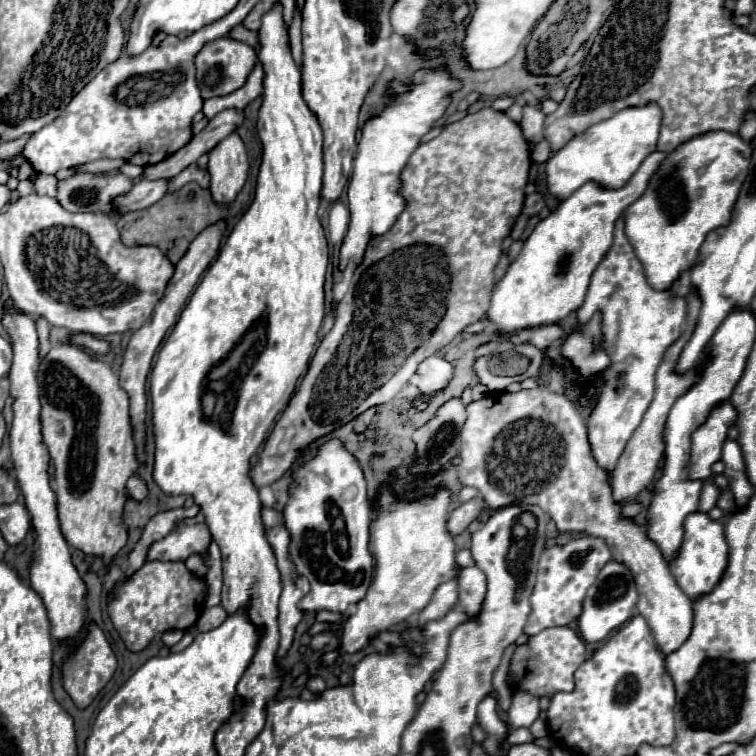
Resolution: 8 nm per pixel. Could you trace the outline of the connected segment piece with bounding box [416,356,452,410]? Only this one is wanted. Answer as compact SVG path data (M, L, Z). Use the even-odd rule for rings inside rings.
M430 356L430 358L426 358L426 360L418 366L418 372L422 374L422 380L420 380L420 384L418 384L422 396L418 398L416 408L418 408L418 410L424 410L426 404L424 404L422 400L428 398L428 396L432 396L432 392L442 390L442 388L448 384L448 380L450 380L450 376L452 376L452 366L450 366L444 358L440 358L440 356Z

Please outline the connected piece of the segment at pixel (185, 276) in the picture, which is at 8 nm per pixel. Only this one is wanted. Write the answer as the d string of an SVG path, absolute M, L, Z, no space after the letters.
M218 220L214 222L212 226L204 228L190 244L188 252L182 256L182 260L176 264L176 272L172 276L172 280L168 282L168 288L164 292L164 298L156 304L150 320L132 334L130 342L128 342L128 348L124 352L124 360L122 360L122 368L120 368L120 388L126 390L128 394L128 400L130 400L130 420L132 420L132 430L134 430L134 440L136 442L142 442L146 438L146 404L148 404L148 398L146 398L146 378L148 378L148 372L150 372L150 366L152 366L152 358L154 358L154 352L158 350L160 342L164 340L166 332L176 324L178 320L178 314L182 312L182 308L186 306L186 300L188 296L192 294L194 286L198 284L198 278L204 274L204 270L210 266L210 262L216 258L218 250L220 250L220 242L222 242L222 236L226 232L226 220Z

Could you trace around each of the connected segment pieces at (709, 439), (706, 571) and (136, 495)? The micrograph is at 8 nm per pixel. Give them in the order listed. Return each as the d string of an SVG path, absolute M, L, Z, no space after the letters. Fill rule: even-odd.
M726 400L714 406L706 422L694 430L690 448L690 478L706 480L712 476L712 464L720 460L728 430L736 424L738 410Z
M692 512L684 522L682 548L678 558L670 564L670 570L682 592L694 600L700 594L710 592L718 584L726 568L726 558L728 558L728 544L724 538L722 524L718 520L712 520L706 512Z
M134 472L128 478L128 482L126 482L126 496L136 500L136 502L142 502L148 496L148 486L146 486L144 478L140 476L140 472Z

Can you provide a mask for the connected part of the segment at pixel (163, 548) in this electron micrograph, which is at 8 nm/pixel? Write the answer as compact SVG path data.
M204 522L192 526L184 524L174 532L170 532L166 538L152 544L148 560L186 562L194 554L206 558L210 544L212 544L212 534Z

